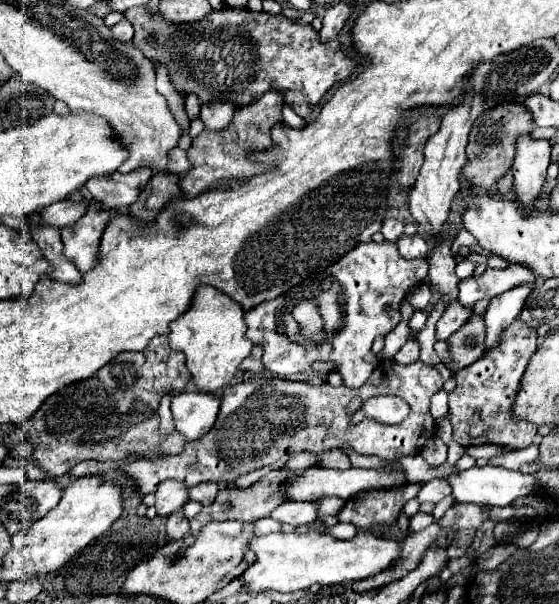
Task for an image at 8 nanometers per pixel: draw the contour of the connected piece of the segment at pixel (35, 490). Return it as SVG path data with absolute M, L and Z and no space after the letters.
M44 478L44 480L38 480L38 482L26 480L20 486L20 490L24 490L24 494L28 494L28 498L32 498L36 502L34 512L32 512L32 522L42 518L62 498L62 486L56 480L52 480L52 478Z

